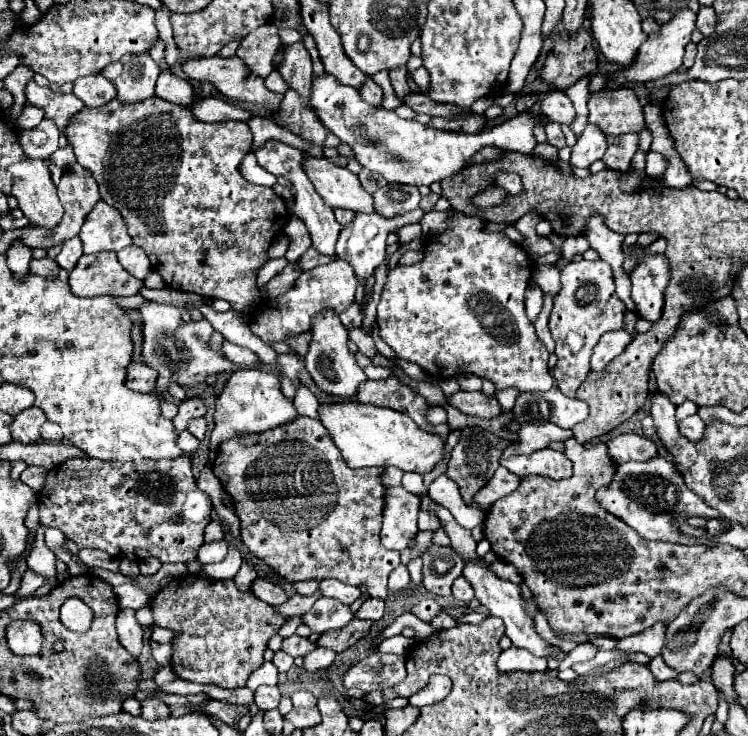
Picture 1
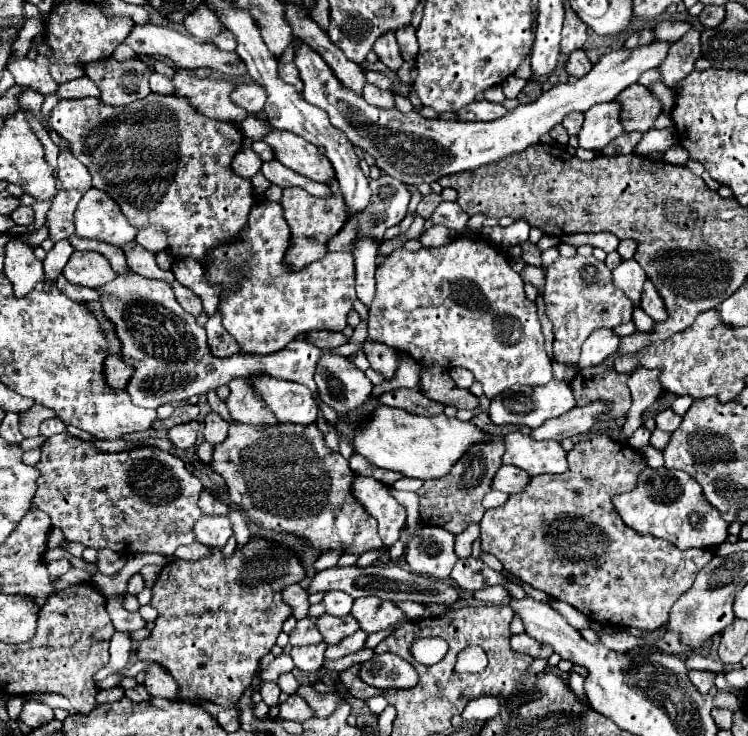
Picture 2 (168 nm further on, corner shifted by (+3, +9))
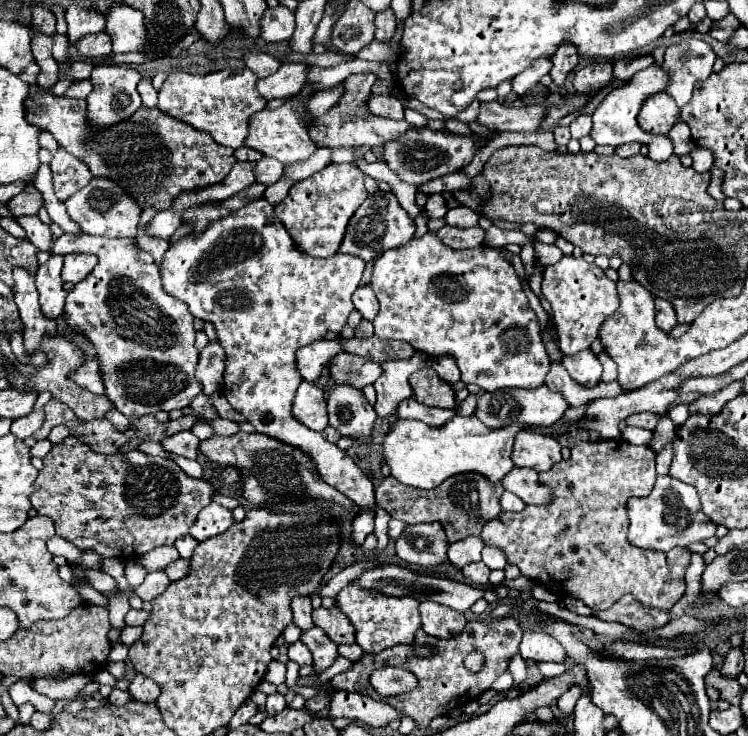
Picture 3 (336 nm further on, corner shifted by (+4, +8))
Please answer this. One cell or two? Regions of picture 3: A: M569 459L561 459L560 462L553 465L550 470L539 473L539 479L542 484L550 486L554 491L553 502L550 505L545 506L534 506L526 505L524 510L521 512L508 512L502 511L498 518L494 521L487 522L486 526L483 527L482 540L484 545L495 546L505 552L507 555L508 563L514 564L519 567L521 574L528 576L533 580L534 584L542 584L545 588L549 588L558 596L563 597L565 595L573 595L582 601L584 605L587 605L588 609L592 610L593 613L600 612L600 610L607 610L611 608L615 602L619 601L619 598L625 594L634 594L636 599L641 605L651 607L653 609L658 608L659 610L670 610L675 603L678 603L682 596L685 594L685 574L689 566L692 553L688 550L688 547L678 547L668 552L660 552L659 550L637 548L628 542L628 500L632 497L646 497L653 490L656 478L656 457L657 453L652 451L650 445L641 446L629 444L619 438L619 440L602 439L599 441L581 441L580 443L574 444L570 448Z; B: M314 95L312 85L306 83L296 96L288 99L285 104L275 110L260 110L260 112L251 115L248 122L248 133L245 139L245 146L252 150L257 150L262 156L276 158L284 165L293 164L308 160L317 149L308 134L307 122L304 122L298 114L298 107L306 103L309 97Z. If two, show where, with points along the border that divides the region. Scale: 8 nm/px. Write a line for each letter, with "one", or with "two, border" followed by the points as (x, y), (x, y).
A: one
B: one

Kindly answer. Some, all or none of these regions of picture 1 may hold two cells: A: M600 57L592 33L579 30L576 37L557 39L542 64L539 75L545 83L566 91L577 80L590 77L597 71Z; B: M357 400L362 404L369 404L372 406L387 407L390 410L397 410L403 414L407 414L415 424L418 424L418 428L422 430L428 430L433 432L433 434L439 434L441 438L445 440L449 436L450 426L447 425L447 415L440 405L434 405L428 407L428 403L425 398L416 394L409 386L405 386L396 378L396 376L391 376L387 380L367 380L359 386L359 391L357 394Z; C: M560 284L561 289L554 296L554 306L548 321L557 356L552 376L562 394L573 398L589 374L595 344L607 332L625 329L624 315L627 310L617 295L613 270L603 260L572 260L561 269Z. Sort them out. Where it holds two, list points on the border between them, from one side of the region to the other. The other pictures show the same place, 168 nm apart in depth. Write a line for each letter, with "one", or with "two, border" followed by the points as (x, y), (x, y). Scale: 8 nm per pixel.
A: one
B: two, border (428, 407), (424, 414), (424, 419), (427, 422), (445, 422)
C: one

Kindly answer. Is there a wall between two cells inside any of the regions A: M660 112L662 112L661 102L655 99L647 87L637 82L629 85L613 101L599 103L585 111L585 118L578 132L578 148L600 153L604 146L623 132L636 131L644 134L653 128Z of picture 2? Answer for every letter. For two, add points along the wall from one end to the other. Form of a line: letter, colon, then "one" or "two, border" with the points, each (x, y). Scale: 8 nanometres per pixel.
A: two, border (613, 100), (620, 106), (619, 123), (624, 131)

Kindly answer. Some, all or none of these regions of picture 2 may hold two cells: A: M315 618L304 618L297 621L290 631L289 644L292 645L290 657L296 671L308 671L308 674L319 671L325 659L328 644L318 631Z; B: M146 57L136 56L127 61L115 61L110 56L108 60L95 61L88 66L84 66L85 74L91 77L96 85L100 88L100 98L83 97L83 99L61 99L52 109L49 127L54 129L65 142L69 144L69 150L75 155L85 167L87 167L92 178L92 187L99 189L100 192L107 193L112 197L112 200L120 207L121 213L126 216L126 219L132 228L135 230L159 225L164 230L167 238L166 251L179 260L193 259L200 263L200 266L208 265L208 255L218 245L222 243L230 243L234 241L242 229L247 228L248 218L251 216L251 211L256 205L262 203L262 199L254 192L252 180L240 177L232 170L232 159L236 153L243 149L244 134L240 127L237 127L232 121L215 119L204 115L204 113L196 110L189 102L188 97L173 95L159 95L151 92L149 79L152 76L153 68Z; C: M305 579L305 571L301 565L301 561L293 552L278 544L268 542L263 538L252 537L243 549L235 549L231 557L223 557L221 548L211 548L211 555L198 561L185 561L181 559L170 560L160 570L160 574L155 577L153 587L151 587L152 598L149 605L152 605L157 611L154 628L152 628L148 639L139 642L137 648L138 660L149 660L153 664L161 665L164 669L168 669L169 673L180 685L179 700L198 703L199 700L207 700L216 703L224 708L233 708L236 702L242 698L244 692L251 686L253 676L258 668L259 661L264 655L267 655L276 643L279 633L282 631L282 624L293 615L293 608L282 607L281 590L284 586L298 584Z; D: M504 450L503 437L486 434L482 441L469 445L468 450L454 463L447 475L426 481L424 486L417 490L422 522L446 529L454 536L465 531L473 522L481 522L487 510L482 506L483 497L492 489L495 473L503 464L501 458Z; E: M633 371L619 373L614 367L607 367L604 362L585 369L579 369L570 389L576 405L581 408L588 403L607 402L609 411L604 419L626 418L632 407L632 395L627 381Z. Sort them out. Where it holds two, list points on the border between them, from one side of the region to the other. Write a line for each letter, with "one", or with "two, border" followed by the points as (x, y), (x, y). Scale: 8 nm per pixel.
A: two, border (323, 642), (307, 644), (292, 646)
B: two, border (150, 93), (137, 100), (118, 105), (106, 104), (98, 98)
C: one
D: one
E: one

